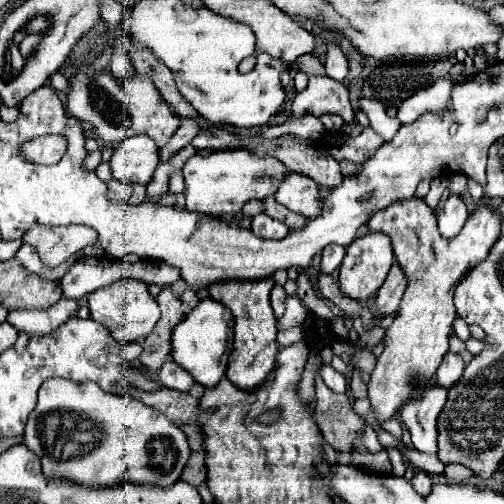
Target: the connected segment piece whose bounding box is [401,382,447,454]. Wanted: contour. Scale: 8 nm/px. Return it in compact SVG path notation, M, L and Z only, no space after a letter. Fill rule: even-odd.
M429 382L417 400L401 408L401 418L411 432L415 448L425 454L437 454L437 414L445 406L445 394L445 388Z

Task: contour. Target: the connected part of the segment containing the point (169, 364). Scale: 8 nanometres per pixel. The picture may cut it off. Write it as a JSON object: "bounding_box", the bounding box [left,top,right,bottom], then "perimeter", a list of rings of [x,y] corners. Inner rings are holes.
{"bounding_box":[159,360,195,392],"perimeter":[[[173,360],[163,362],[163,366],[159,368],[159,382],[165,388],[173,388],[173,390],[179,390],[179,392],[189,392],[189,388],[195,384],[193,378],[191,378],[191,374],[185,372]]]}

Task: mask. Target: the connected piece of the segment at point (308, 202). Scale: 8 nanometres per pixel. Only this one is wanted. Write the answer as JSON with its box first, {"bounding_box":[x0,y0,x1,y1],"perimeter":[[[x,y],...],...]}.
{"bounding_box":[275,172,323,220],"perimeter":[[[289,172],[289,178],[285,178],[281,190],[277,190],[275,200],[297,214],[303,214],[309,220],[317,218],[323,208],[319,186],[311,178],[305,178],[297,172]]]}

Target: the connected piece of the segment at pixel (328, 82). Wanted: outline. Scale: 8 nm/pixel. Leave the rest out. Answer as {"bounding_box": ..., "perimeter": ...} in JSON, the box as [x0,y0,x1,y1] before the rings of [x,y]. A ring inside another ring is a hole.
{"bounding_box":[289,76,355,122],"perimeter":[[[309,76],[309,86],[295,96],[289,114],[291,118],[303,114],[315,114],[317,118],[323,114],[337,114],[347,122],[355,116],[347,86],[329,76]]]}

